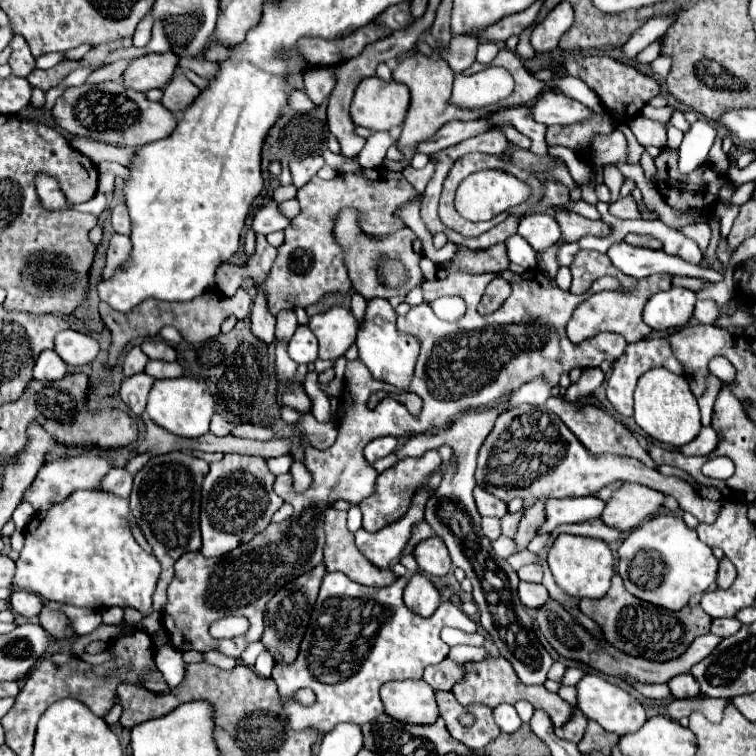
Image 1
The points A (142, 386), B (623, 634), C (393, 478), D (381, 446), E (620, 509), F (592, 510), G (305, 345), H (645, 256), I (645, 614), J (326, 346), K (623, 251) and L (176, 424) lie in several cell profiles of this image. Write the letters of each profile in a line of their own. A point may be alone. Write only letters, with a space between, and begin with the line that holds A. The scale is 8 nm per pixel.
A
B I
C
D
E
F
G
H K
J
L

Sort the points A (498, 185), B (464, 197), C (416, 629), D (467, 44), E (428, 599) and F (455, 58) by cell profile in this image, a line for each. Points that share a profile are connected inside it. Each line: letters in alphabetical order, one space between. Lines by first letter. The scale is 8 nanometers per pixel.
A B
C
D F
E

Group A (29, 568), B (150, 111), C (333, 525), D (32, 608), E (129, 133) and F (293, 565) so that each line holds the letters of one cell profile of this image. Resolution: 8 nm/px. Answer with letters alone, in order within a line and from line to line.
A
B E
C
D
F

